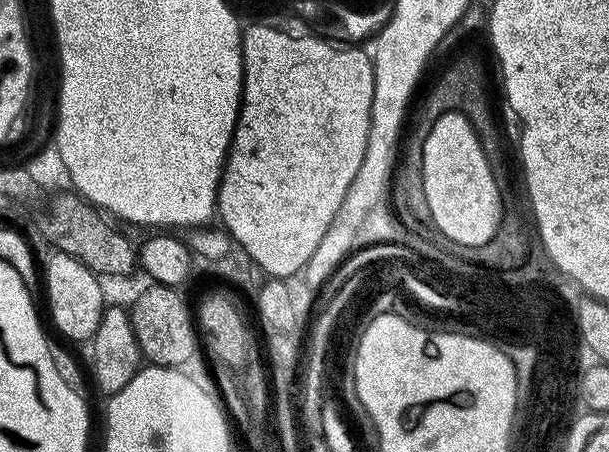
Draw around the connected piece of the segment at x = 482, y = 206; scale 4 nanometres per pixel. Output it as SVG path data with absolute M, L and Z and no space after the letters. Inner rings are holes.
M460 112L442 114L433 124L429 136L423 145L423 175L425 176L425 196L431 199L431 209L435 212L435 220L439 218L442 237L448 238L451 244L459 246L462 242L483 242L494 230L495 225L495 192L487 174L486 163L476 143L480 135L471 127L467 117Z

